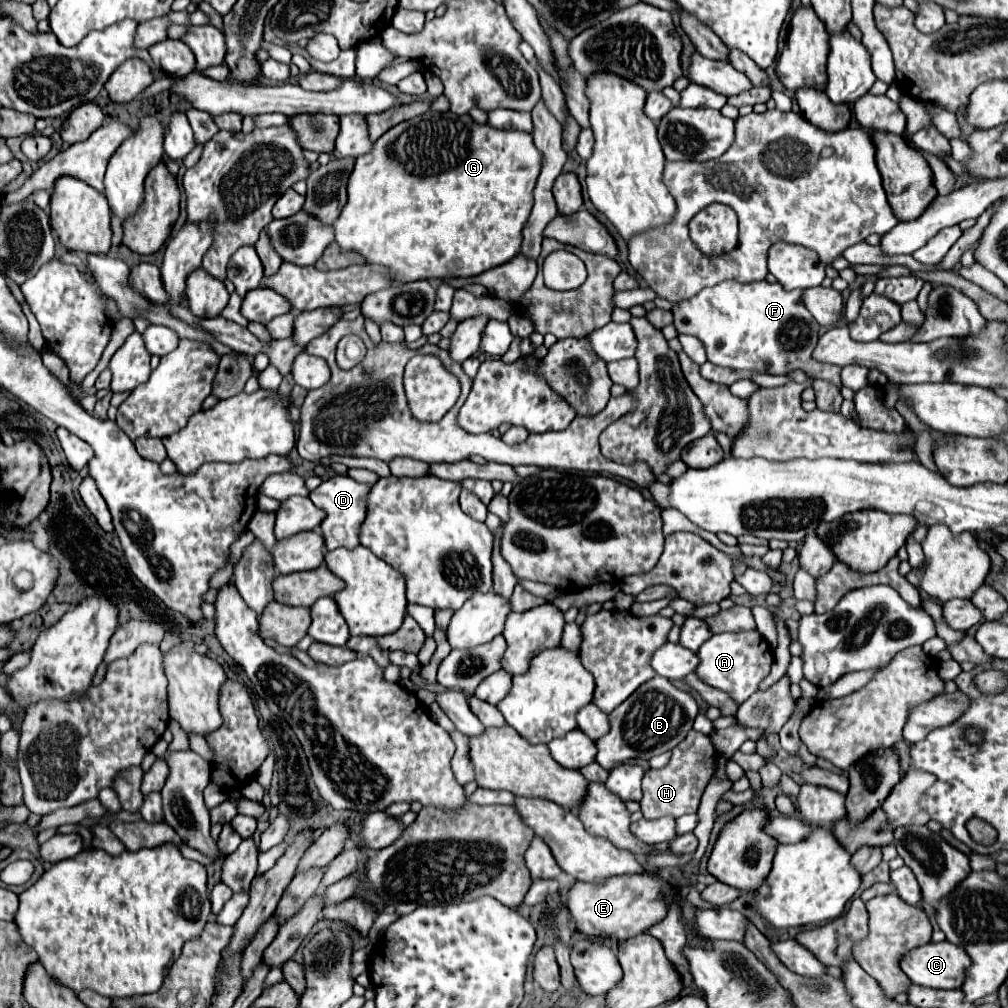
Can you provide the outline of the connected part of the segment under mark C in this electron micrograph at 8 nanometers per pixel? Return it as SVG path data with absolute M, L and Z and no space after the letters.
M948 941L926 943L902 959L902 969L910 981L932 989L960 989L968 967L966 949Z

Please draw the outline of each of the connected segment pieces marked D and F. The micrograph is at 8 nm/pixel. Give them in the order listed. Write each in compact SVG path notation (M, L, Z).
M334 475L310 493L312 503L326 513L326 517L320 523L320 533L324 537L326 551L334 551L338 547L354 549L356 545L360 545L358 529L366 517L366 495L368 495L368 491L370 491L370 485L356 483L348 475Z
M728 279L676 303L672 313L678 333L698 337L704 343L708 361L720 367L770 375L788 375L800 369L812 379L826 379L826 383L834 383L842 389L842 369L822 365L812 357L820 325L802 303L802 289L786 291L780 283L738 283Z

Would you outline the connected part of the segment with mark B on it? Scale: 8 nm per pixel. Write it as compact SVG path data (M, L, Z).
M656 675L654 679L638 687L638 691L634 691L634 695L626 699L626 703L618 705L608 715L610 731L608 735L596 741L598 747L596 761L606 771L610 771L632 759L650 761L654 755L672 751L682 739L686 739L696 715L698 715L696 701L688 693L676 689L668 679Z

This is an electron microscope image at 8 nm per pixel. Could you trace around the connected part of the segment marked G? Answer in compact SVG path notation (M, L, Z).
M426 111L424 115L418 115L410 121L402 121L390 131L386 131L372 147L370 153L360 155L356 159L354 171L350 173L348 179L348 201L340 213L340 217L334 223L334 237L336 243L340 245L342 251L354 251L366 259L366 265L380 265L386 267L392 281L396 283L408 283L408 281L444 281L444 279L468 279L474 275L480 275L492 267L504 265L510 261L514 255L518 255L520 245L522 245L522 229L526 227L526 221L532 211L532 191L536 185L536 177L540 173L540 151L534 147L532 135L522 133L522 131L500 131L492 129L490 125L476 125L470 115L456 115L452 111L440 113L440 111Z

